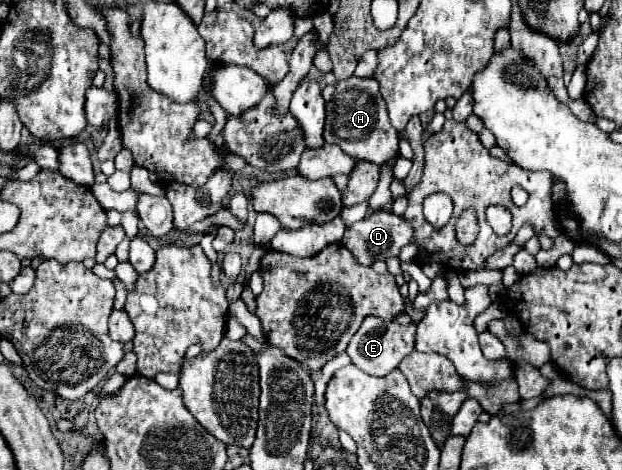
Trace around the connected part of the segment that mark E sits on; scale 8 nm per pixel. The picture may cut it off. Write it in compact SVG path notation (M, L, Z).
M369 316L365 318L365 322L361 324L361 328L357 330L357 334L351 338L349 346L347 346L347 354L351 358L351 362L363 370L365 374L373 374L373 376L385 376L391 370L397 368L397 364L413 352L413 344L415 344L415 324L395 324L395 322L385 322L381 318Z

